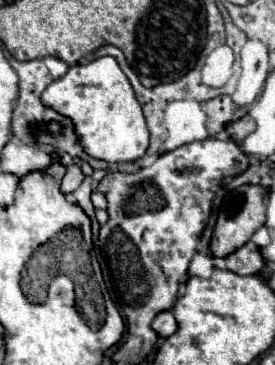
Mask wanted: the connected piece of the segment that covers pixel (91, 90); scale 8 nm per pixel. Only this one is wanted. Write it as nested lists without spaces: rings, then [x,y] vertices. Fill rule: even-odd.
[[[113,56],[95,58],[85,66],[83,64],[73,64],[63,78],[55,80],[43,92],[41,100],[45,100],[45,104],[49,104],[57,112],[69,116],[75,122],[75,130],[81,136],[81,146],[93,158],[107,160],[107,162],[131,162],[131,160],[141,158],[147,152],[149,130],[147,130],[147,122],[145,122],[145,116],[143,116],[141,104],[137,102],[135,92],[133,92],[133,88],[129,84],[127,76],[123,74],[123,70],[119,68],[119,64],[117,64],[117,60]]]

